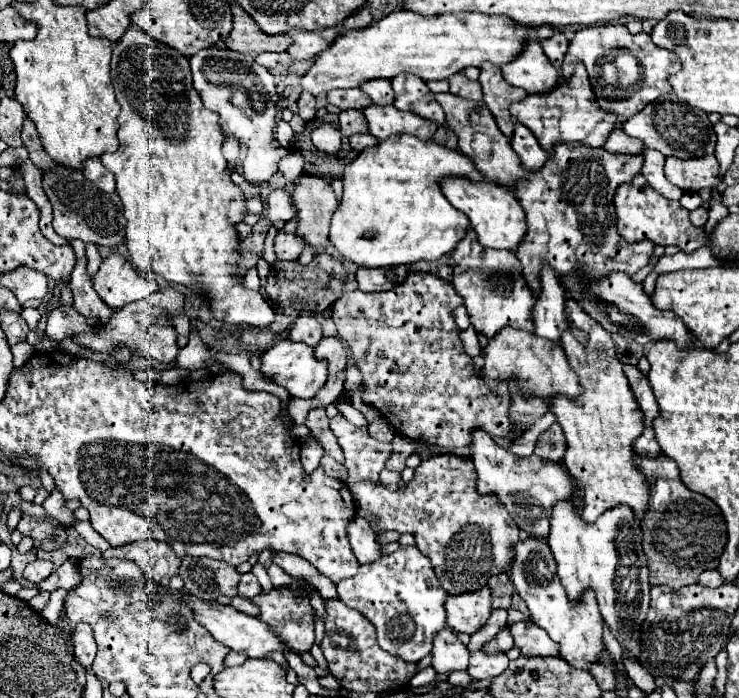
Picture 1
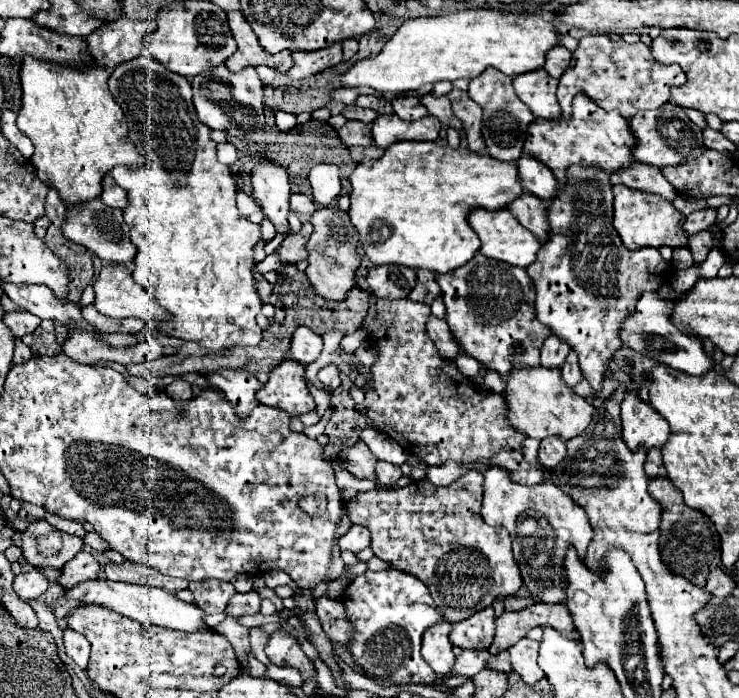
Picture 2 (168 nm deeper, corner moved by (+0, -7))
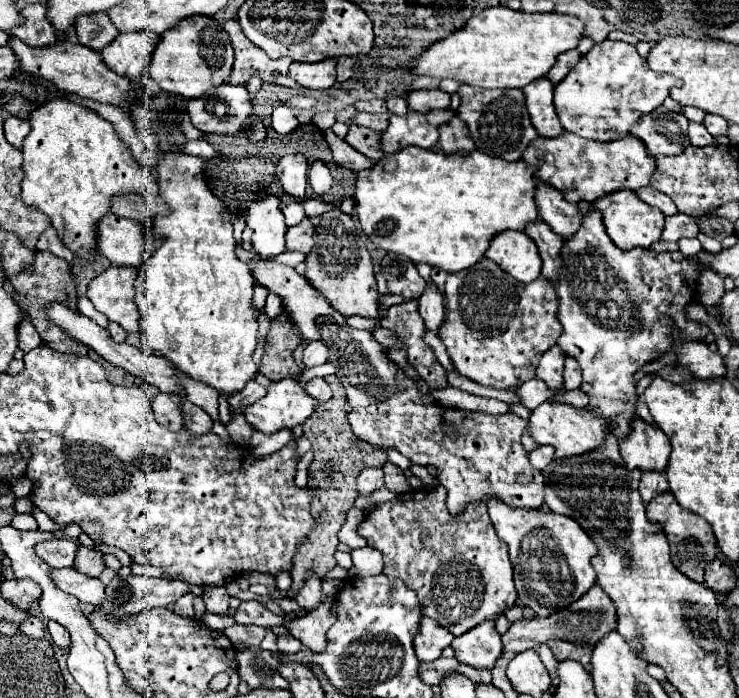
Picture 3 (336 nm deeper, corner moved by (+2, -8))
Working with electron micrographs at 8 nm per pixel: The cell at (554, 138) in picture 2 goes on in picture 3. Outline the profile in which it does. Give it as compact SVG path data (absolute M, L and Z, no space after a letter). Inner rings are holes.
M568 132L556 138L540 136L528 144L522 160L528 168L534 168L534 176L540 182L558 188L568 202L594 202L596 198L620 188L636 190L648 186L652 172L656 170L656 158L648 154L646 144L636 136L610 142L586 140Z

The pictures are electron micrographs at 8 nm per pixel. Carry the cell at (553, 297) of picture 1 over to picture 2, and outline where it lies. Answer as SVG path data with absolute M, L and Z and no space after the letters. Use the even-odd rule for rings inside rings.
M552 335L542 345L542 361L540 361L540 365L546 367L546 369L560 369L568 353L570 353L570 347L566 347L564 341L560 341L558 337Z

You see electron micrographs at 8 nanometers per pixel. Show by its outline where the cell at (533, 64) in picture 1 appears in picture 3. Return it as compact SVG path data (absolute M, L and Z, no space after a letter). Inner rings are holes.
M536 78L522 88L526 96L526 108L532 118L532 124L538 128L538 134L554 138L564 132L552 102L554 84L548 78Z

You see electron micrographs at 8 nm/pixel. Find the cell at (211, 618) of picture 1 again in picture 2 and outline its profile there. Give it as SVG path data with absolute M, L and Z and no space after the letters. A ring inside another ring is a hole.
M92 579L86 583L78 583L78 587L72 587L66 593L66 599L78 599L84 603L94 603L106 609L112 609L120 615L126 615L130 619L136 619L140 623L152 623L168 629L178 629L178 631L198 631L204 625L202 621L202 609L196 605L188 605L180 601L176 595L164 591L164 589L154 589L154 587L142 587L142 585L130 585L130 583L118 583L118 581L108 581L108 579Z

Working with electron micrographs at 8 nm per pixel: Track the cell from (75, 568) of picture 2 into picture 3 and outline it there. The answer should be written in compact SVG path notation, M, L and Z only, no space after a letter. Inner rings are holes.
M78 548L74 568L80 570L82 574L86 574L86 576L98 578L100 572L104 570L104 560L100 558L100 554L96 554L96 552L88 550L88 548Z

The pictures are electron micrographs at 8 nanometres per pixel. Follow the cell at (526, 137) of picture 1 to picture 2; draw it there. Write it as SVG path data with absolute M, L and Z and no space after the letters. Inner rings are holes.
M522 155L516 163L518 163L520 181L528 193L532 193L544 201L554 199L554 191L558 191L558 187L556 187L558 181L548 167L544 167L538 159L534 159L530 155Z

